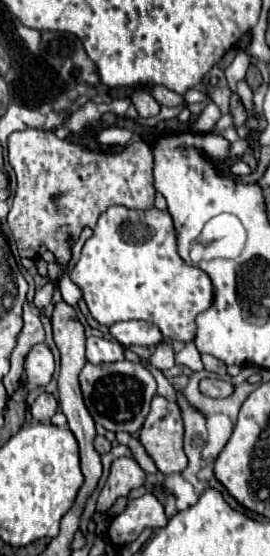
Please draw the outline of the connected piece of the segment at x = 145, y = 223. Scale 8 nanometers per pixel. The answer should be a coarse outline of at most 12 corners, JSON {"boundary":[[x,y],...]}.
{"boundary":[[111,206],[71,280],[101,326],[191,342],[209,276],[169,212]]}

